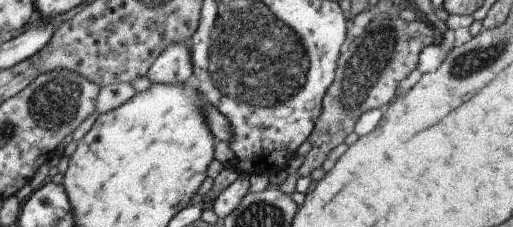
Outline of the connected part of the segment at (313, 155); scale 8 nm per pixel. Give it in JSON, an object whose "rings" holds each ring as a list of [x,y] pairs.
{"rings":[[[373,19],[366,27],[361,36],[352,39],[348,49],[339,54],[334,69],[332,83],[326,89],[322,99],[321,111],[312,132],[306,141],[310,143],[310,151],[306,153],[302,165],[297,170],[298,176],[309,176],[316,168],[322,166],[328,153],[338,144],[344,142],[344,138],[353,131],[352,125],[366,111],[386,107],[396,97],[396,90],[400,89],[405,78],[416,68],[417,56],[420,49],[431,45],[434,41],[432,28],[424,21],[403,21],[403,20],[375,20]]]}

